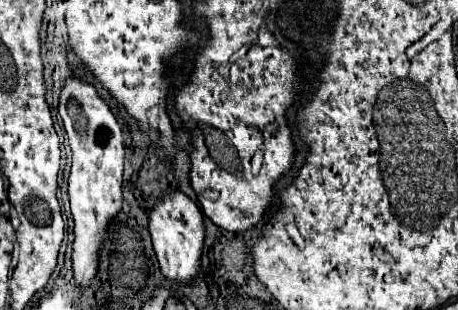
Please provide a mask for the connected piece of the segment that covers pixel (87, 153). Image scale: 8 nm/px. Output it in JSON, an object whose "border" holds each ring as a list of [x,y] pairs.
{"border":[[[66,77],[60,89],[58,113],[62,117],[68,143],[72,147],[72,165],[68,177],[70,209],[74,217],[74,251],[72,269],[80,283],[90,283],[98,269],[98,249],[106,237],[108,223],[116,217],[122,205],[122,165],[124,143],[122,129],[110,107],[100,99],[96,87],[78,77]]]}

